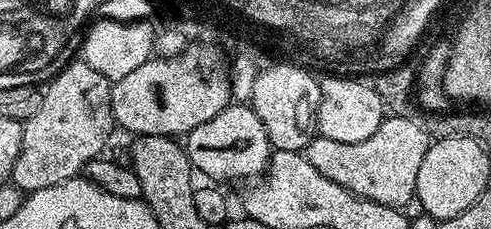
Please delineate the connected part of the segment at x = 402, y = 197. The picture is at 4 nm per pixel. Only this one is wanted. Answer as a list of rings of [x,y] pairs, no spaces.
[[[315,136],[307,145],[305,153],[309,164],[313,164],[317,172],[341,184],[357,197],[398,208],[405,207],[407,201],[415,198],[417,172],[421,168],[421,162],[395,162],[395,146],[379,146],[379,136],[357,140],[357,144],[345,144],[341,140]]]

